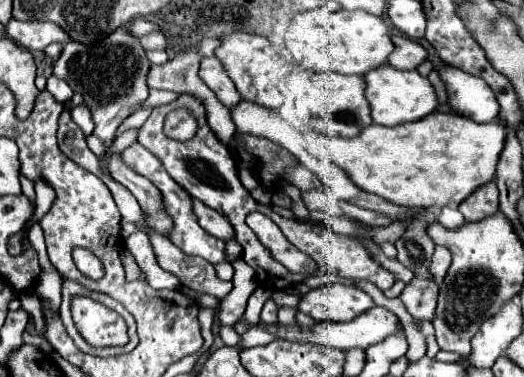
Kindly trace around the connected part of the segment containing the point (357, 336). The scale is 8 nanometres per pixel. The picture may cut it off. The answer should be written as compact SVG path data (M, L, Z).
M371 307L367 313L359 315L357 319L353 319L349 323L333 323L333 321L315 323L315 327L311 331L305 331L299 325L297 327L291 327L291 329L285 329L285 327L279 327L277 323L273 323L273 325L267 325L267 329L271 333L275 333L279 339L287 339L287 341L321 343L321 345L329 345L329 347L335 347L335 349L353 349L353 347L367 349L369 345L375 345L379 341L385 341L385 337L389 337L389 333L403 331L403 325L401 325L399 317L395 313L387 311L385 307Z

